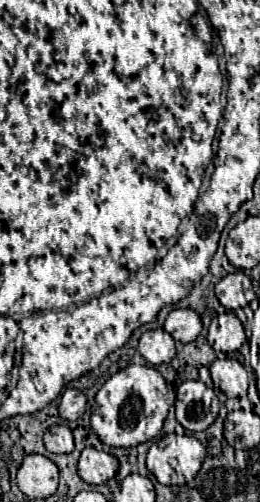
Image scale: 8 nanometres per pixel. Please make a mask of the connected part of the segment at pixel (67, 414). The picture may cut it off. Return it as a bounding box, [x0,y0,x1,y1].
[58,389,86,421]

